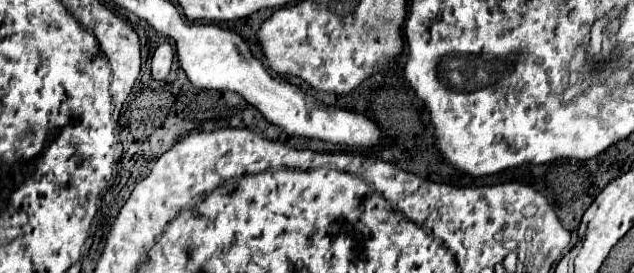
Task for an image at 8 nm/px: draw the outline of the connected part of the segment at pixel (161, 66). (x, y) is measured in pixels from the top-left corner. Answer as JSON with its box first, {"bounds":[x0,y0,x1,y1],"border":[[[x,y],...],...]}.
{"bounds":[152,42,174,80],"border":[[[164,42],[156,48],[154,56],[152,56],[152,76],[156,80],[162,80],[170,74],[170,68],[172,68],[172,56],[174,56],[174,48],[172,44]]]}

